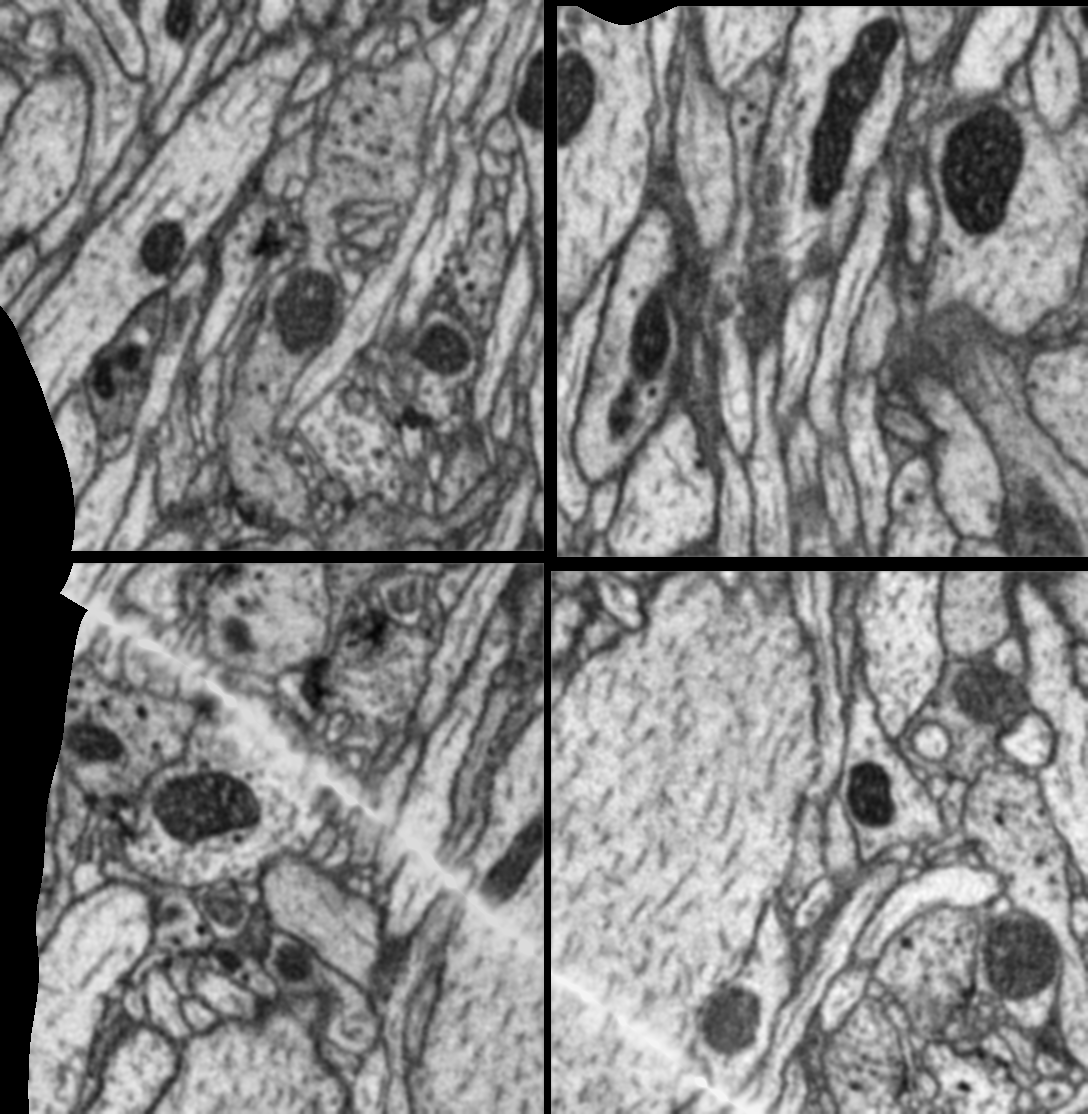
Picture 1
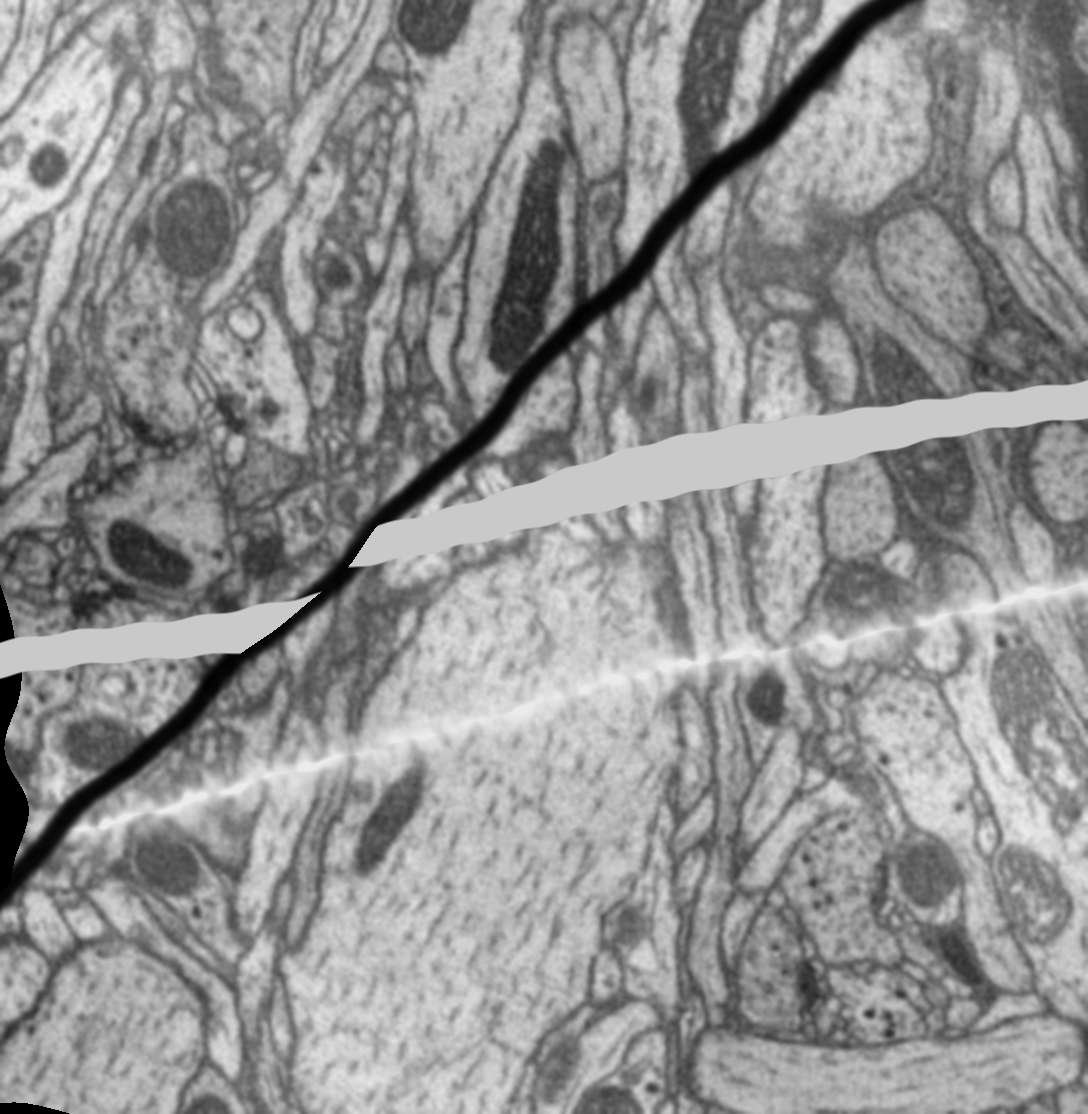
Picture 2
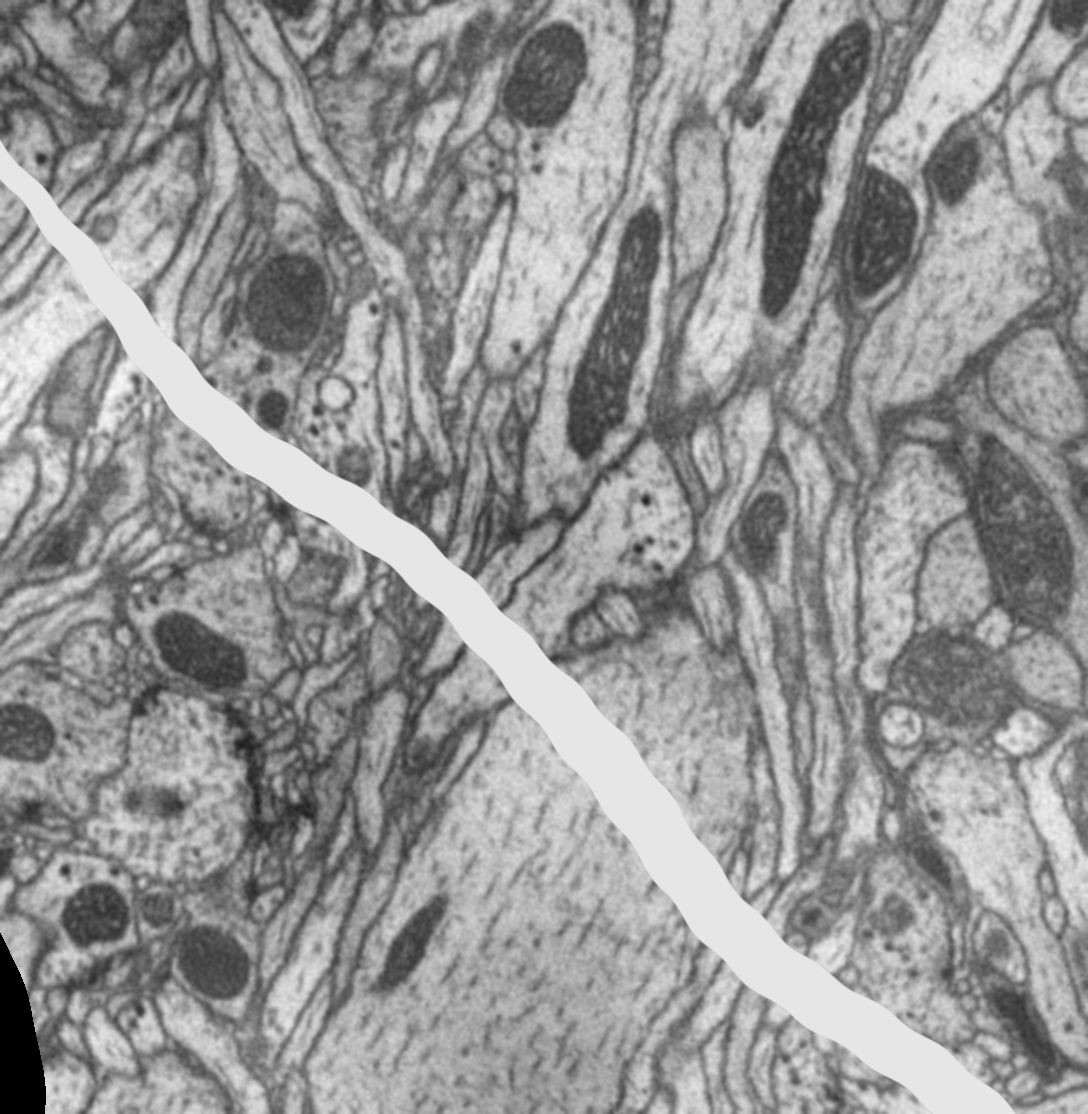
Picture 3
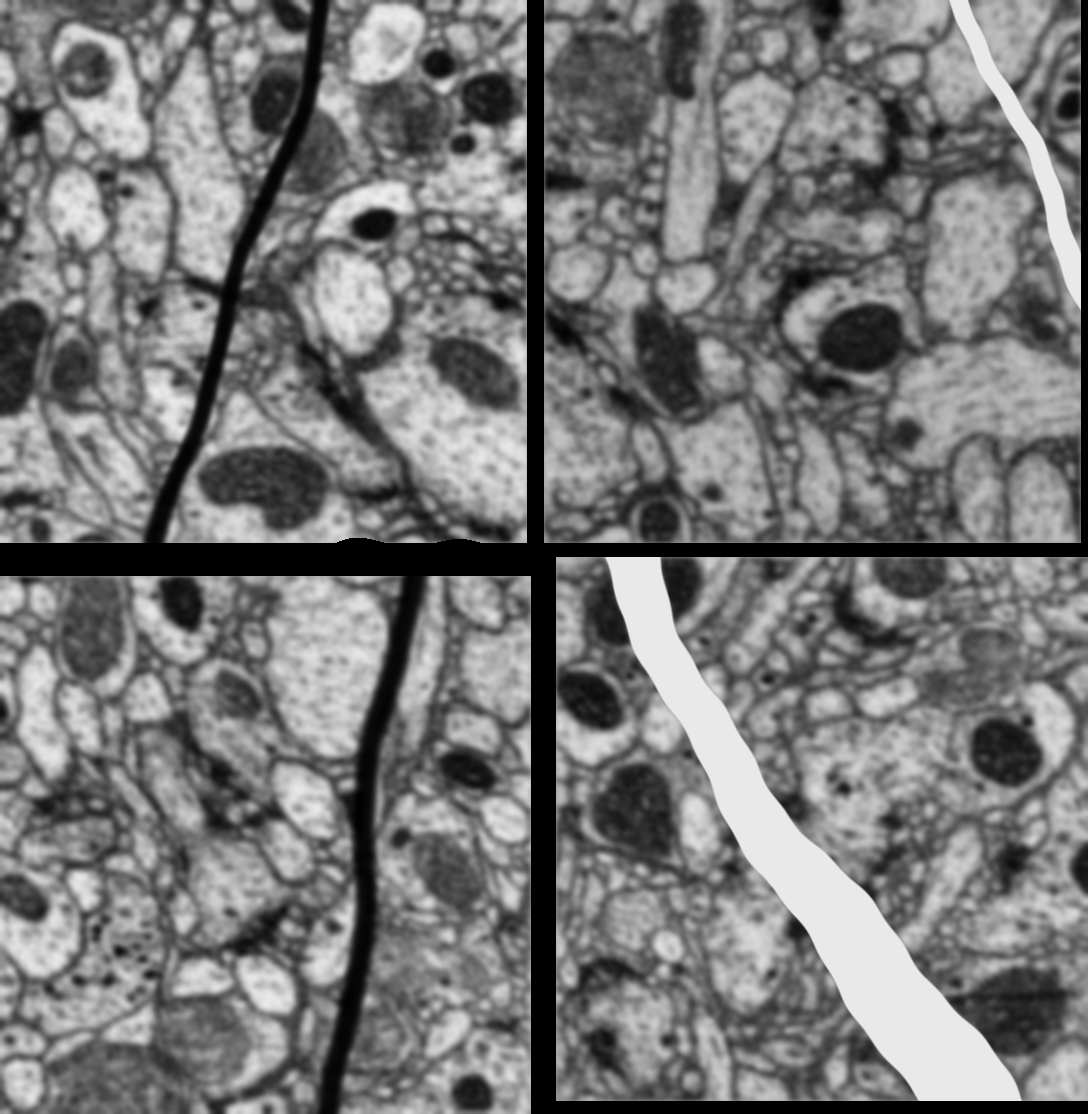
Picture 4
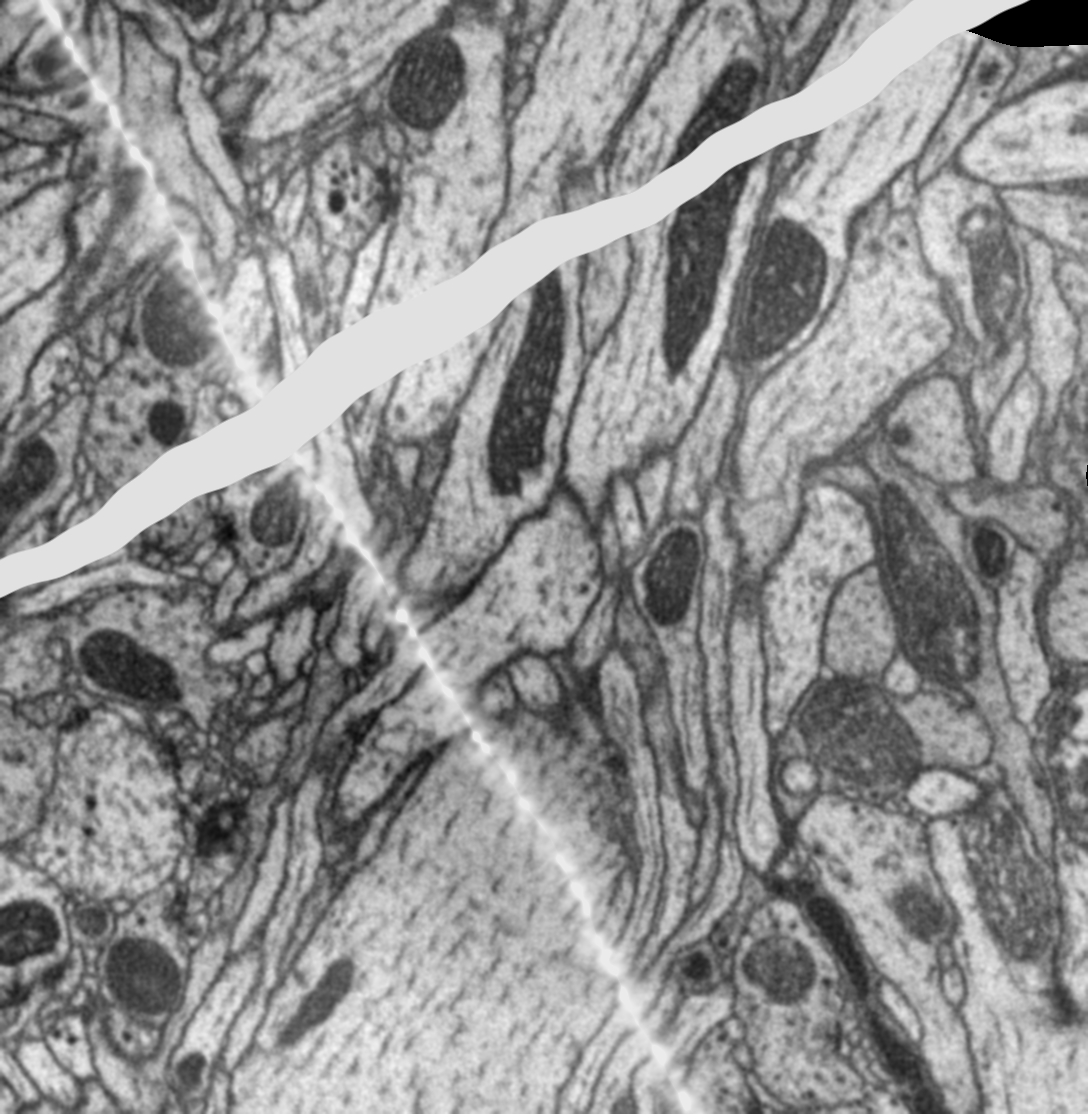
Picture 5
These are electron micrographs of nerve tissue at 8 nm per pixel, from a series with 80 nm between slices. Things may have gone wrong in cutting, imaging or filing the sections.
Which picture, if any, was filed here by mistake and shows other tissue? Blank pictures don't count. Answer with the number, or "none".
4

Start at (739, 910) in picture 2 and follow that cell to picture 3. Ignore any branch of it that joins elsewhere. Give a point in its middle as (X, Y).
(762, 1052)

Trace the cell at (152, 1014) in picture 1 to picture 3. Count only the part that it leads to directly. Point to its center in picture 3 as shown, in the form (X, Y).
(107, 1046)

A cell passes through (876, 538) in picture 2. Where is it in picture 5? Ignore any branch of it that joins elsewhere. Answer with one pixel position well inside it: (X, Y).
(861, 632)

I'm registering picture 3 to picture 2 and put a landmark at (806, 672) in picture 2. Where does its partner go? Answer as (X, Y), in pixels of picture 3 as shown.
(881, 751)

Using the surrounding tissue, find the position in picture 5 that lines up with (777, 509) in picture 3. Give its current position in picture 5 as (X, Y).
(683, 550)

